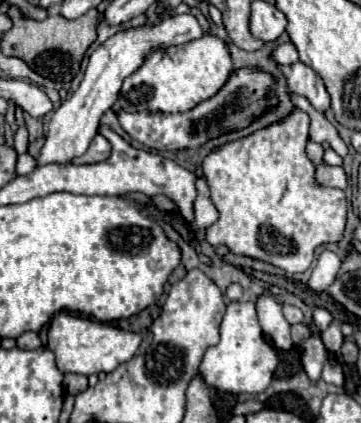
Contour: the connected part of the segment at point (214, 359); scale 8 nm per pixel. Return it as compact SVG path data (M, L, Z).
M231 302L225 310L221 330L221 338L217 346L207 348L203 354L199 374L203 380L207 380L207 386L217 392L229 392L229 394L259 394L263 392L273 376L273 370L279 364L277 352L273 346L269 346L263 338L263 330L257 322L257 312L253 302Z

